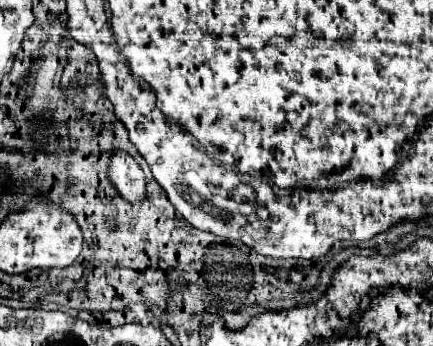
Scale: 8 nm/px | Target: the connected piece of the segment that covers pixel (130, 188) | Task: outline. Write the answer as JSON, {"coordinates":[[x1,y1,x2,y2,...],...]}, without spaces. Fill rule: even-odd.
{"coordinates":[[112,151,108,161,108,179,112,187,120,193,122,199,136,205,146,199,146,183,144,183,144,171,136,163,132,155,126,151]]}

